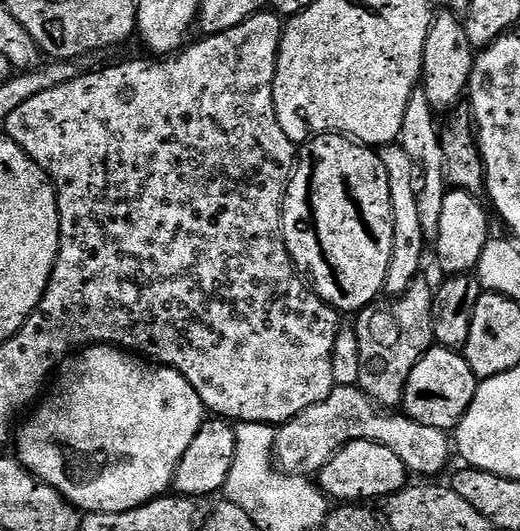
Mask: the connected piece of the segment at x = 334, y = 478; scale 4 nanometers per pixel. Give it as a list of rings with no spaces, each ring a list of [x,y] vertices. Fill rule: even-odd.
[[[357,440],[344,446],[323,466],[322,471],[317,473],[316,484],[334,502],[374,502],[370,500],[381,501],[407,487],[406,479],[408,473],[404,462],[400,462],[388,446]]]

